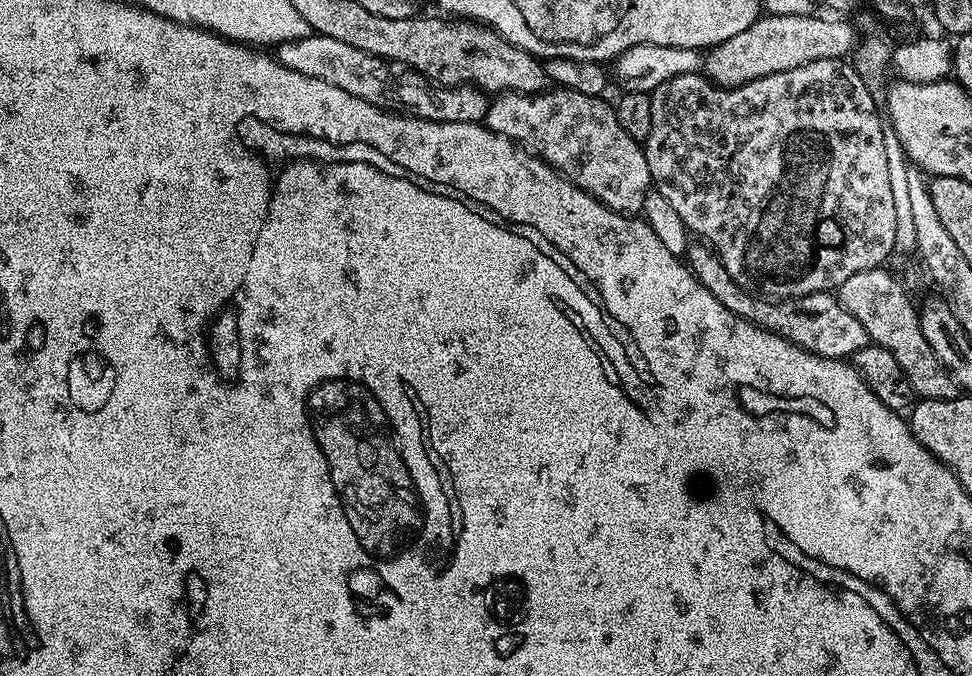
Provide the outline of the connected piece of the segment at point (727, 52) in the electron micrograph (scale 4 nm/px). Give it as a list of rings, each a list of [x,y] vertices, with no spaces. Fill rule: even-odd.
[[[819,14],[811,16],[761,15],[742,34],[726,38],[707,53],[702,68],[711,83],[722,88],[737,88],[747,80],[757,80],[782,70],[794,70],[794,66],[806,66],[806,62],[819,60],[844,60],[856,48],[855,23],[847,24],[844,18],[823,20]]]

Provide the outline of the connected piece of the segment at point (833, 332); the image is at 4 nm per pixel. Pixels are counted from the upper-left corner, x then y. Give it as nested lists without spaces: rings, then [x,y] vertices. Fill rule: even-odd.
[[[703,242],[689,243],[686,264],[696,280],[702,282],[702,286],[706,286],[706,290],[710,290],[710,294],[714,294],[714,298],[718,298],[718,302],[722,302],[722,306],[730,310],[730,314],[738,314],[738,318],[757,324],[762,330],[778,334],[802,350],[813,352],[822,358],[842,360],[852,357],[858,350],[862,350],[862,346],[870,343],[862,322],[858,322],[854,314],[847,312],[832,292],[815,292],[799,298],[788,298],[783,302],[755,296],[738,286],[738,282],[734,282],[730,274],[726,274],[716,253]]]

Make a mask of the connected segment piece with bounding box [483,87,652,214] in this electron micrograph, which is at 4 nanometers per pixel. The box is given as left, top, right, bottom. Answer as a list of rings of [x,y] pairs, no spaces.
[[[558,87],[533,93],[501,92],[491,97],[483,123],[490,131],[505,136],[546,161],[571,184],[584,189],[607,208],[612,208],[615,212],[636,214],[643,209],[646,194],[652,188],[650,166],[646,166],[641,141],[630,138],[630,134],[622,130],[622,122],[618,122],[615,107],[606,101],[604,96],[578,94],[569,88]]]

